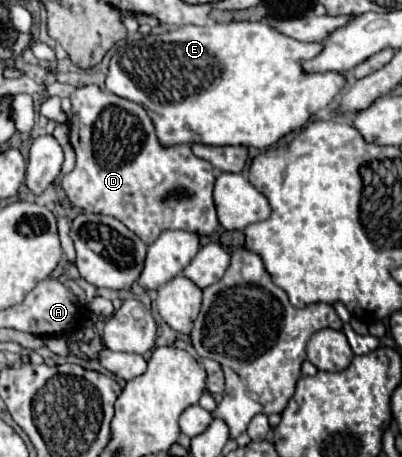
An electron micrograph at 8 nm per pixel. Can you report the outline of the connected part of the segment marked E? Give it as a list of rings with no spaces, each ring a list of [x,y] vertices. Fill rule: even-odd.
[[[228,22],[212,26],[180,26],[158,36],[120,46],[110,60],[106,90],[138,102],[150,114],[156,136],[162,146],[176,144],[212,144],[212,146],[252,146],[264,150],[282,136],[302,128],[318,110],[328,108],[338,90],[346,84],[342,74],[306,74],[302,62],[314,58],[322,50],[320,44],[306,44],[288,38],[262,22]]]

